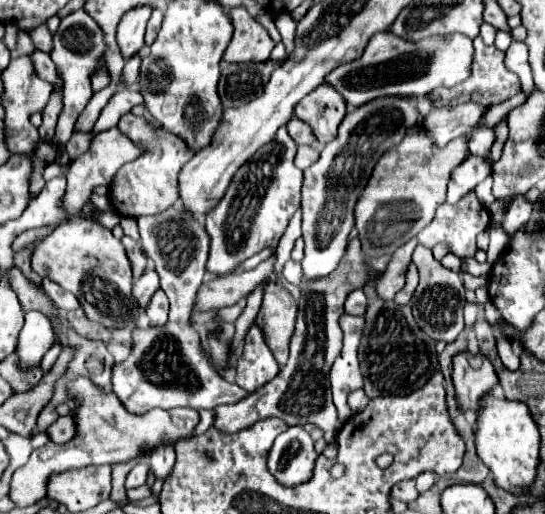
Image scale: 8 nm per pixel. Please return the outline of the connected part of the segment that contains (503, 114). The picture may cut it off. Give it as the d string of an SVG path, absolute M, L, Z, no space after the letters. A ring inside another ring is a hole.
M519 92L519 94L515 94L513 98L509 98L507 102L499 104L499 106L491 106L491 108L483 114L481 126L485 126L485 128L495 128L503 118L507 118L507 114L509 114L515 106L525 104L525 100L527 100L527 94L525 94L525 92Z

